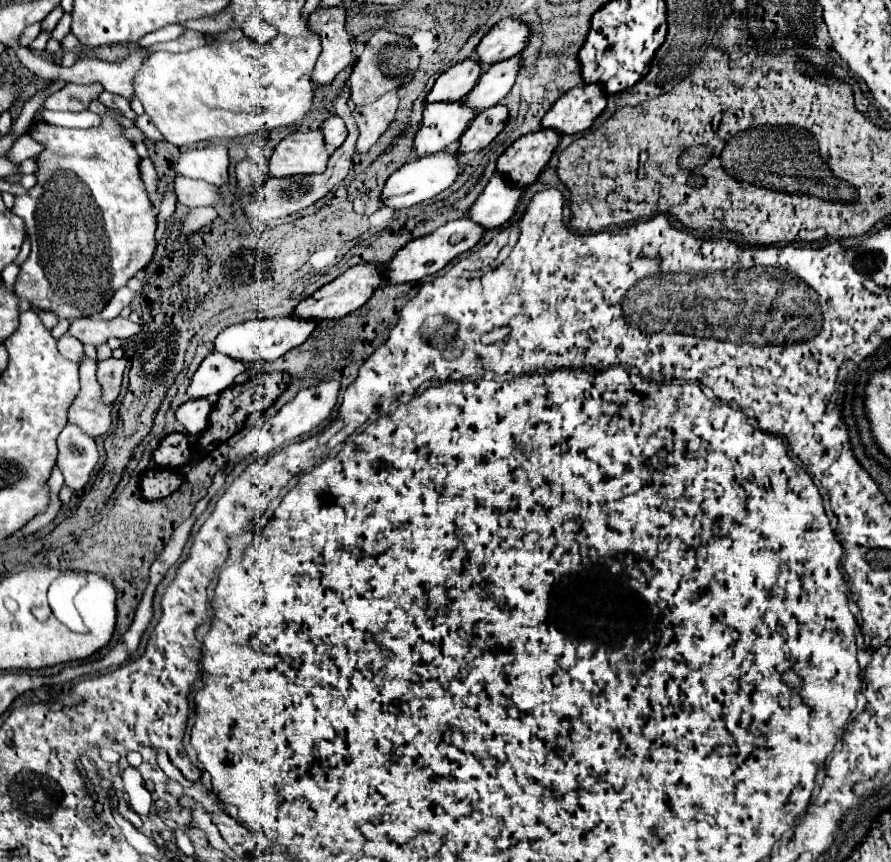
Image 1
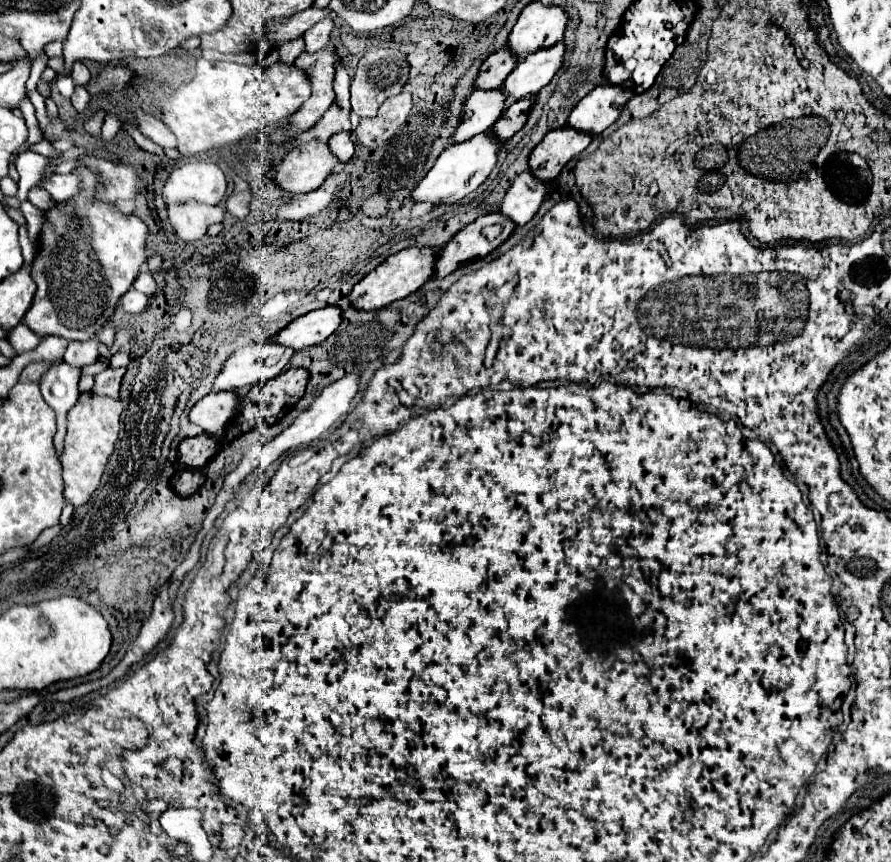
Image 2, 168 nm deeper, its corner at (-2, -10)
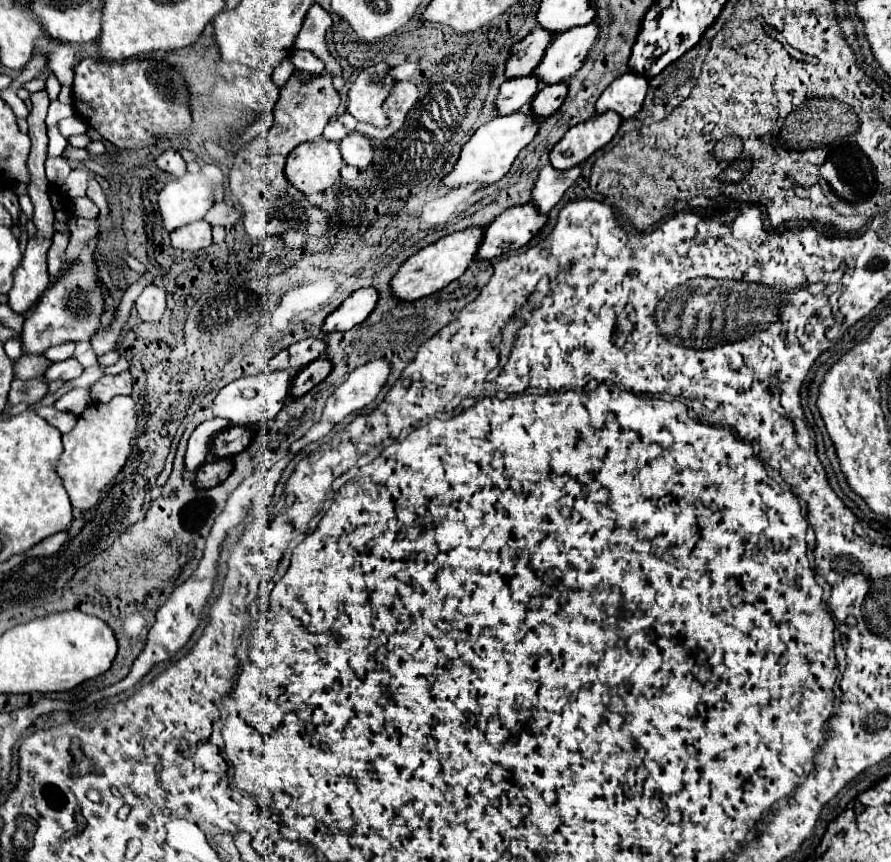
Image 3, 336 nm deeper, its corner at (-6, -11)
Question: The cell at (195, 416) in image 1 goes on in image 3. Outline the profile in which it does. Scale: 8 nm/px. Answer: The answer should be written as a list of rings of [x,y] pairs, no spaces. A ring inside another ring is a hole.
[[[266,371],[252,377],[242,377],[228,383],[216,395],[212,411],[216,417],[226,417],[232,425],[244,425],[244,427],[252,427],[254,423],[274,421],[274,417],[290,397],[290,389],[292,389],[292,375],[288,371]]]

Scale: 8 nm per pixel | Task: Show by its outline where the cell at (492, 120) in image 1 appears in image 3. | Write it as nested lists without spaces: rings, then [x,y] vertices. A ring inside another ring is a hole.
[[[560,81],[560,83],[546,85],[546,87],[542,87],[542,91],[536,93],[532,109],[540,117],[550,117],[552,113],[556,113],[560,109],[560,105],[564,103],[566,95],[568,95],[568,83]]]

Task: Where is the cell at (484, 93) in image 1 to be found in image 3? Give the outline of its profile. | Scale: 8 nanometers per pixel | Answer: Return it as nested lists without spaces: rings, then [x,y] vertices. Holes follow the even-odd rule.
[[[596,21],[560,33],[554,39],[554,45],[546,49],[546,57],[542,59],[542,65],[538,71],[534,71],[534,75],[542,77],[544,85],[548,85],[550,81],[568,79],[584,65],[584,61],[592,53],[598,33],[600,27]]]

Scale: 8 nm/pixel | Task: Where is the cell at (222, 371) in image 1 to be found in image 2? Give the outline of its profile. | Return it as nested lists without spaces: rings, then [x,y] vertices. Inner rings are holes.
[[[248,344],[236,350],[214,380],[212,392],[242,392],[248,386],[276,378],[290,362],[290,348],[278,344]]]

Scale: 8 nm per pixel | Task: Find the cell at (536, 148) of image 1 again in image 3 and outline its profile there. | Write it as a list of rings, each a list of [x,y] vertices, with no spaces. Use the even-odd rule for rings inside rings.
[[[616,111],[600,113],[590,117],[584,123],[572,127],[564,139],[552,149],[550,163],[556,169],[570,169],[586,161],[594,151],[610,143],[610,139],[618,133],[622,125],[622,117]]]

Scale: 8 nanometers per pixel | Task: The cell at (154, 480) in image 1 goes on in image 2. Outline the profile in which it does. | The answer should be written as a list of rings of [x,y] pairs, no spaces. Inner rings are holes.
[[[180,468],[180,472],[176,472],[176,474],[170,478],[172,490],[174,490],[178,496],[182,496],[182,498],[194,494],[194,492],[200,488],[202,482],[204,482],[204,476],[202,476],[200,472],[196,472],[196,470],[188,470],[188,468]]]

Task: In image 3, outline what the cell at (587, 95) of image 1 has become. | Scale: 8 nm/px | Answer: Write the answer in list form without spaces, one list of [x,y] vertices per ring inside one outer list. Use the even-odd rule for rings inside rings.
[[[624,73],[614,79],[596,103],[596,113],[618,111],[624,119],[634,117],[642,109],[648,91],[648,77],[638,73]]]

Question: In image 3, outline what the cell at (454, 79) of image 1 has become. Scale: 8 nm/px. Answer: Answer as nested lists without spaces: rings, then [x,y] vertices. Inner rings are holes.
[[[538,27],[524,41],[514,45],[512,55],[506,63],[506,77],[514,79],[514,77],[530,75],[538,67],[538,63],[542,61],[544,51],[554,41],[554,37],[556,37],[556,33]]]

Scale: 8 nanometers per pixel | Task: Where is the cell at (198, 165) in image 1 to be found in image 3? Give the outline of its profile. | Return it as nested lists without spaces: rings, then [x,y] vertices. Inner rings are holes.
[[[206,165],[206,167],[202,167],[200,175],[188,173],[182,179],[174,179],[174,181],[166,183],[166,187],[158,193],[158,213],[162,219],[162,229],[172,233],[172,231],[180,229],[182,225],[188,225],[188,223],[202,219],[208,213],[208,209],[214,205],[212,185],[222,183],[222,181],[224,181],[222,169],[218,165]]]

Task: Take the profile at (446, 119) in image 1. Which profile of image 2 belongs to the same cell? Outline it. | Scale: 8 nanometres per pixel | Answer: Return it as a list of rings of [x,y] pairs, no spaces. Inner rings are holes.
[[[474,90],[462,104],[462,114],[468,114],[468,116],[464,116],[458,122],[452,134],[452,142],[458,144],[474,138],[476,134],[488,132],[490,126],[498,120],[504,106],[506,106],[506,98],[500,90],[490,90],[490,92]]]

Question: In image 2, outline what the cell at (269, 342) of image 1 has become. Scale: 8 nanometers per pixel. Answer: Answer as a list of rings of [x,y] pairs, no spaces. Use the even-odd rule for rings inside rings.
[[[322,308],[294,318],[286,328],[274,334],[268,342],[292,350],[304,350],[324,342],[342,322],[340,308]]]

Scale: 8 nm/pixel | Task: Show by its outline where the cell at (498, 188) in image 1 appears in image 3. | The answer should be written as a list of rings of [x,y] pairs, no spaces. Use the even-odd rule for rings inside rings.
[[[546,165],[540,175],[538,181],[534,185],[532,191],[532,201],[538,203],[538,207],[542,209],[542,213],[548,213],[566,193],[566,189],[580,177],[580,165],[558,171],[552,165]]]

